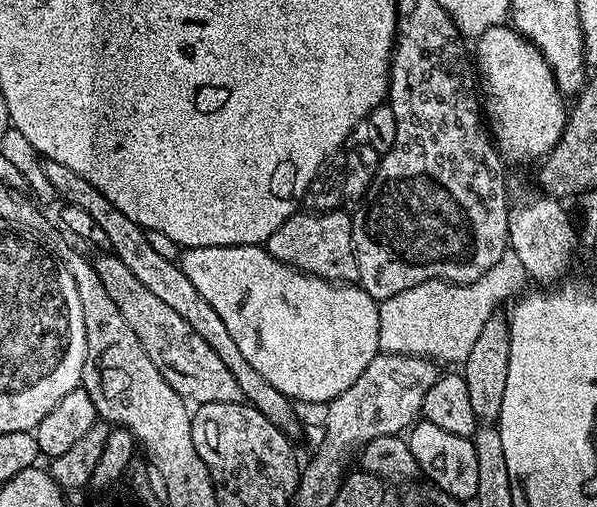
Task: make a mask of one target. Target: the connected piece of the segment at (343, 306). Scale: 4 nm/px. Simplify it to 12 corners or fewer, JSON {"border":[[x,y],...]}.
{"border":[[262,245],[178,265],[245,360],[332,402],[380,353],[379,302]]}

